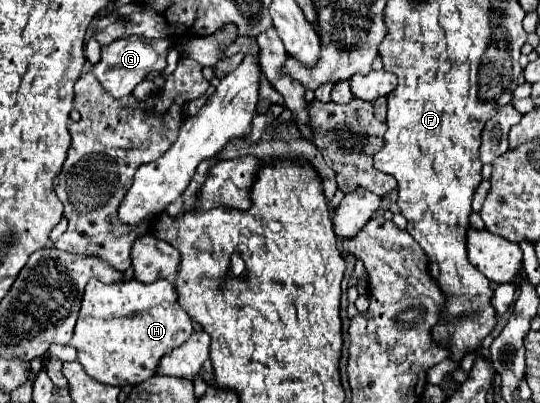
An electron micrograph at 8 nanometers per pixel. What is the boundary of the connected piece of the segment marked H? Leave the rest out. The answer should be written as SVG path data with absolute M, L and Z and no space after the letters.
M90 280L84 290L80 316L70 344L78 350L78 362L102 384L122 386L148 380L160 358L172 348L184 344L194 332L192 318L176 302L174 284L156 280L144 284L138 280L102 284Z

